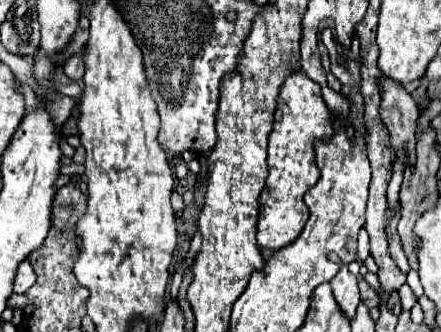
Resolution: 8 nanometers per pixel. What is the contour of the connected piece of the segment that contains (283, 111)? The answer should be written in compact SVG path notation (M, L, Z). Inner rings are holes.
M303 70L293 72L281 86L275 108L275 124L269 134L267 148L267 166L269 176L265 180L265 188L259 196L261 216L257 220L257 244L261 248L279 250L291 244L303 230L309 210L303 202L305 192L315 186L319 180L319 168L315 164L313 142L319 138L329 138L333 134L331 128L331 112L321 96L321 86L311 82Z

